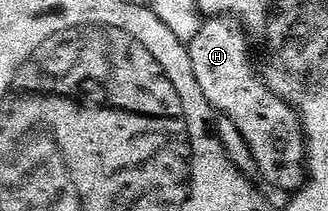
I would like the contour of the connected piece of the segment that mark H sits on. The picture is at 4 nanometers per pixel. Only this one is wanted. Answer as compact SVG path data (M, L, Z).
M230 16L208 17L195 39L189 43L193 76L197 76L197 84L201 84L201 92L212 111L220 110L218 113L224 118L233 120L233 124L237 124L237 132L245 136L245 144L249 144L249 152L253 152L257 174L279 190L298 191L305 182L305 131L301 125L301 119L298 113L284 102L268 83L266 86L255 75L247 46L249 47L249 39L244 34L243 27L234 18Z

